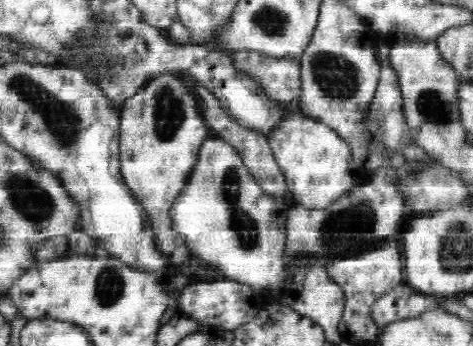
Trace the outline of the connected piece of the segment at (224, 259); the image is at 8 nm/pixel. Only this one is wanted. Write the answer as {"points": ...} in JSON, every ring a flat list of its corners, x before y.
{"points":[[220,137,205,139,198,152,197,164,191,178,193,184,185,184,170,210,172,227,181,237,186,238,187,249,205,264,215,267,221,276,236,280,241,284,261,290,271,287,272,290,285,288,290,280,289,270,285,270,285,234,288,206,275,197,267,194,249,173,242,162,241,155,233,145]]}

